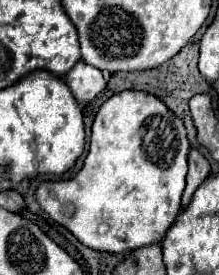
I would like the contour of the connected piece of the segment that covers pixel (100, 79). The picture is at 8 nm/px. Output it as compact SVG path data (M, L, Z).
M83 61L75 63L75 67L65 75L65 83L79 103L93 101L107 85L103 73L97 67L91 67Z

